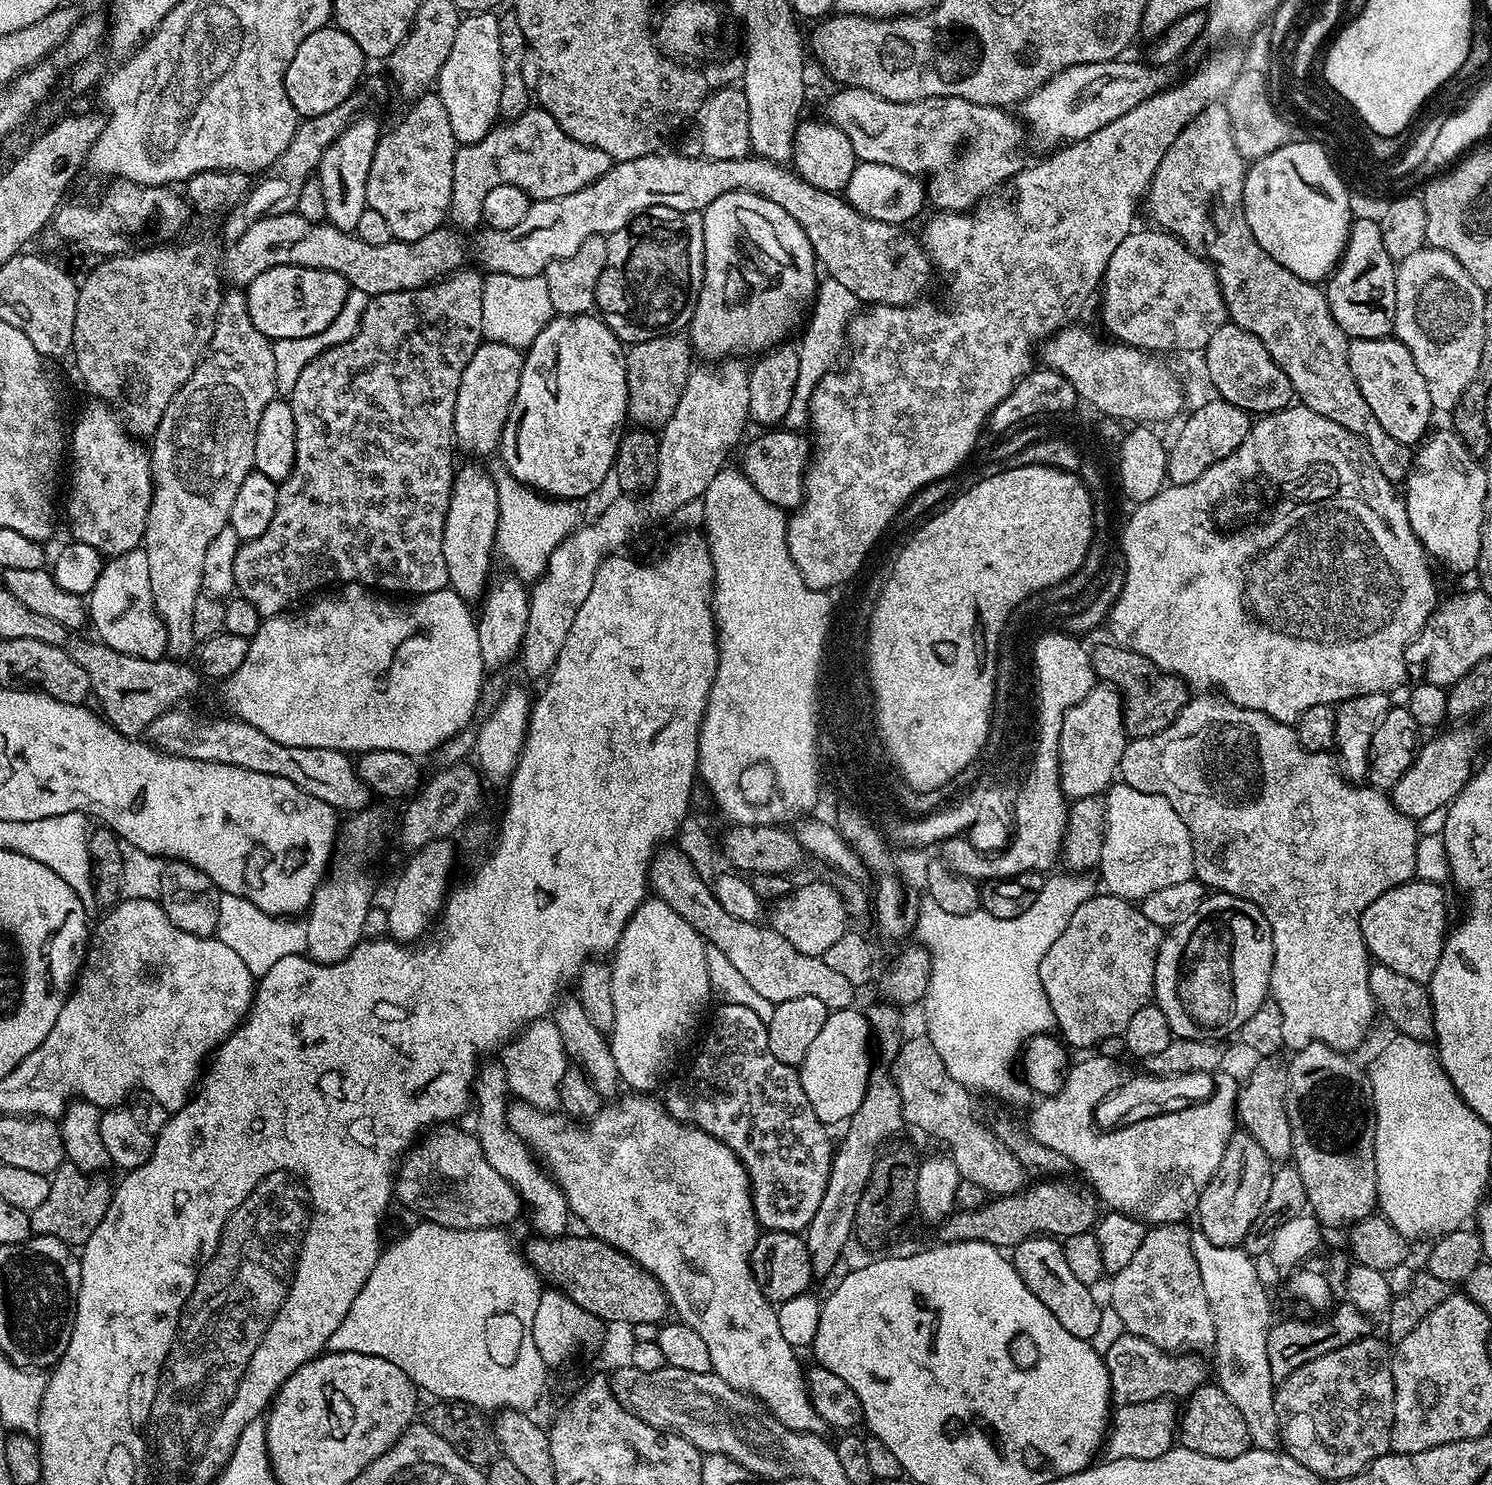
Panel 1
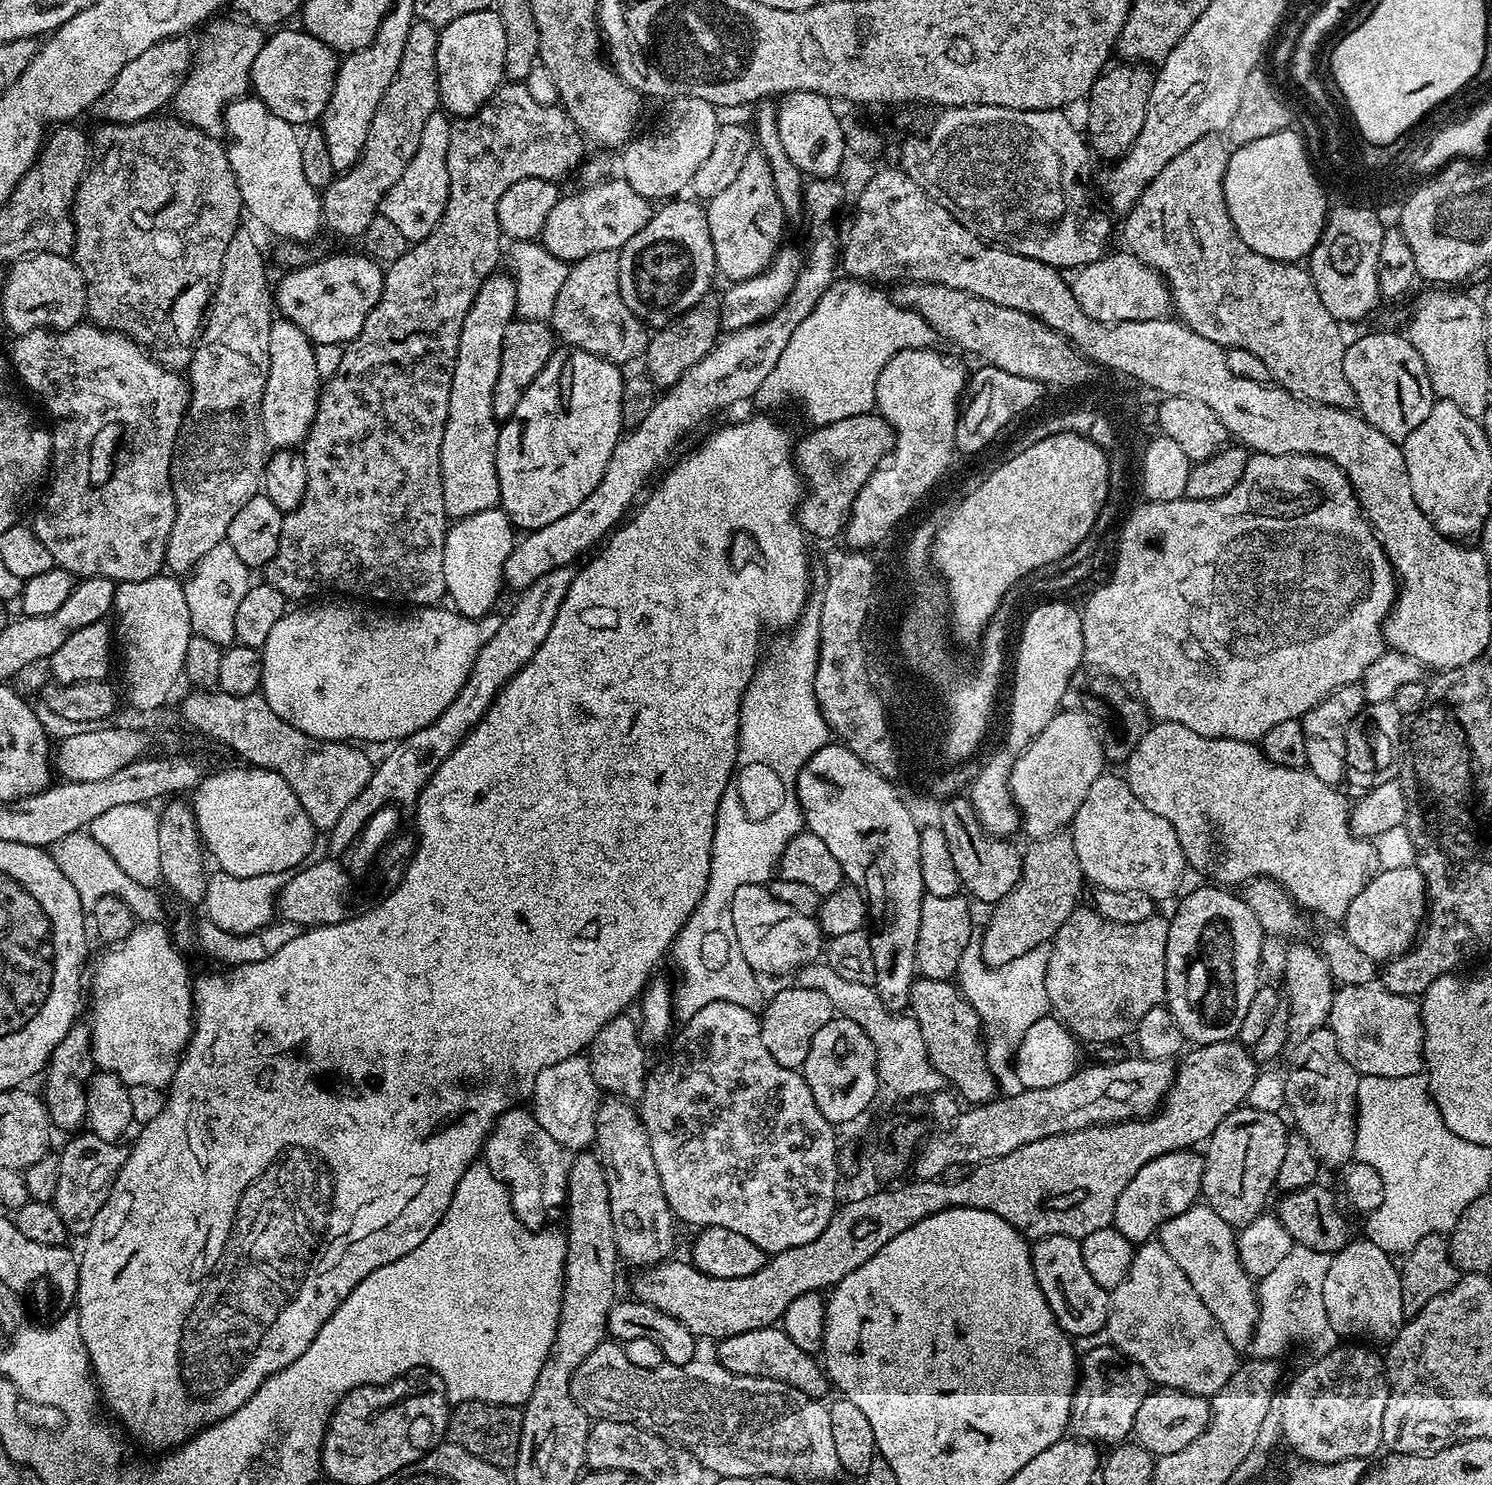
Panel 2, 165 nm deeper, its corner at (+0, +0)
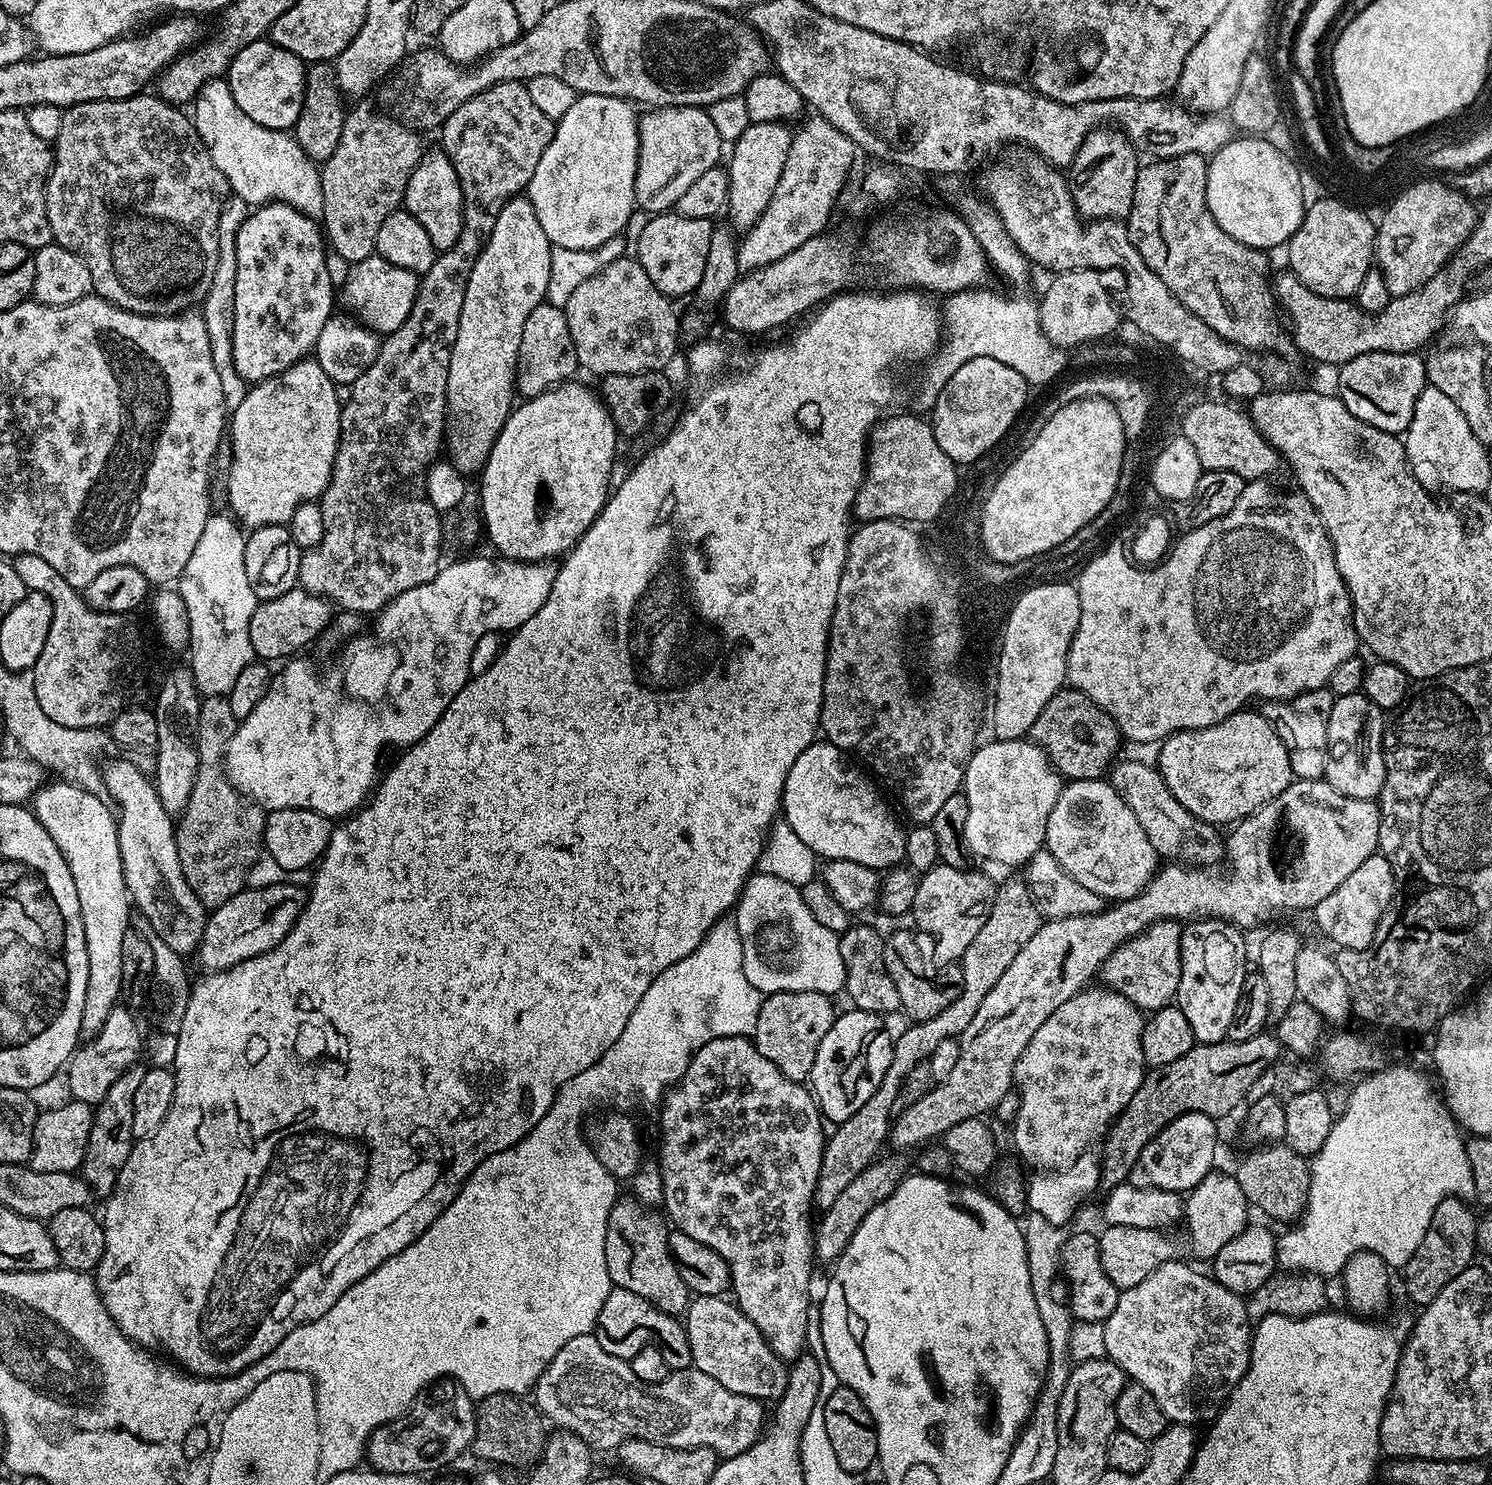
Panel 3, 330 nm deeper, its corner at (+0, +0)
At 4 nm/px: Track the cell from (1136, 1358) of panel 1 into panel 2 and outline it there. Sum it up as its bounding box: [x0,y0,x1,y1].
[1068,1346,1150,1446]

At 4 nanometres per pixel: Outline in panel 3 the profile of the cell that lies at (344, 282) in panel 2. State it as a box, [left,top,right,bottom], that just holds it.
[342,254,420,337]

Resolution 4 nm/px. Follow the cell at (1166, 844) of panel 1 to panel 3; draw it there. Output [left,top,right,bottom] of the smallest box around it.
[1044,778,1158,902]

